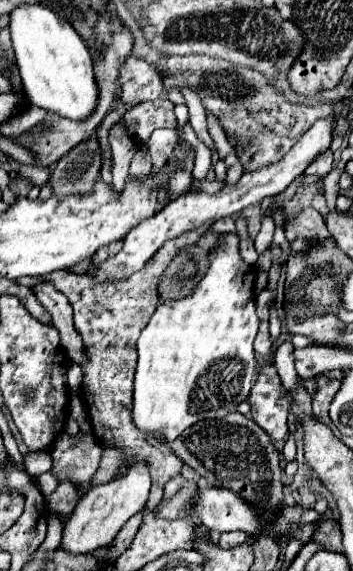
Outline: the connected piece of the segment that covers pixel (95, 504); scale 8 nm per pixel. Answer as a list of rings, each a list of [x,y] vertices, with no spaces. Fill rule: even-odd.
[[[136,463],[120,479],[112,479],[104,485],[92,487],[80,499],[70,519],[64,523],[60,549],[70,555],[84,555],[84,553],[92,553],[94,549],[110,545],[112,539],[118,535],[118,531],[124,527],[124,523],[132,515],[142,511],[144,503],[148,501],[148,493],[150,493],[150,473],[148,473],[148,467],[142,463]]]

